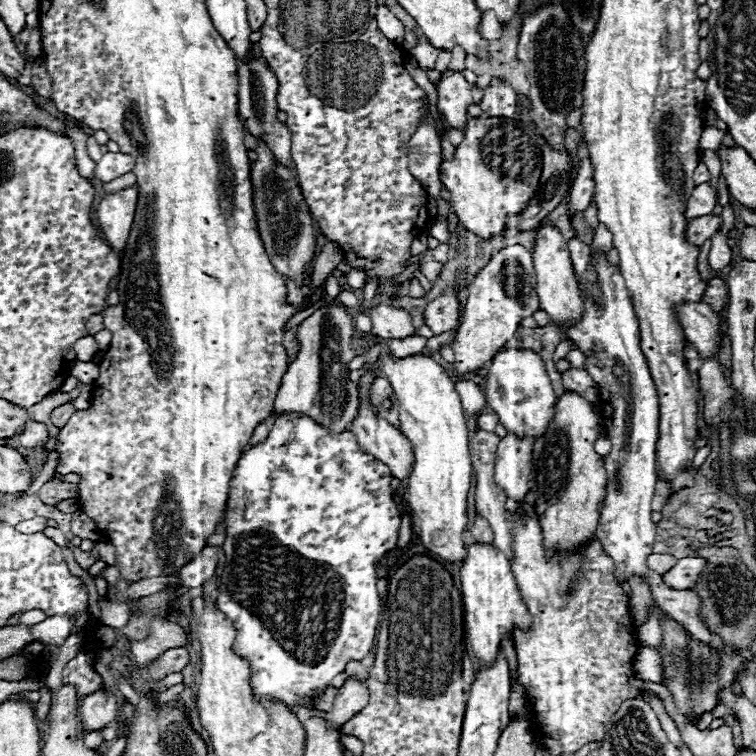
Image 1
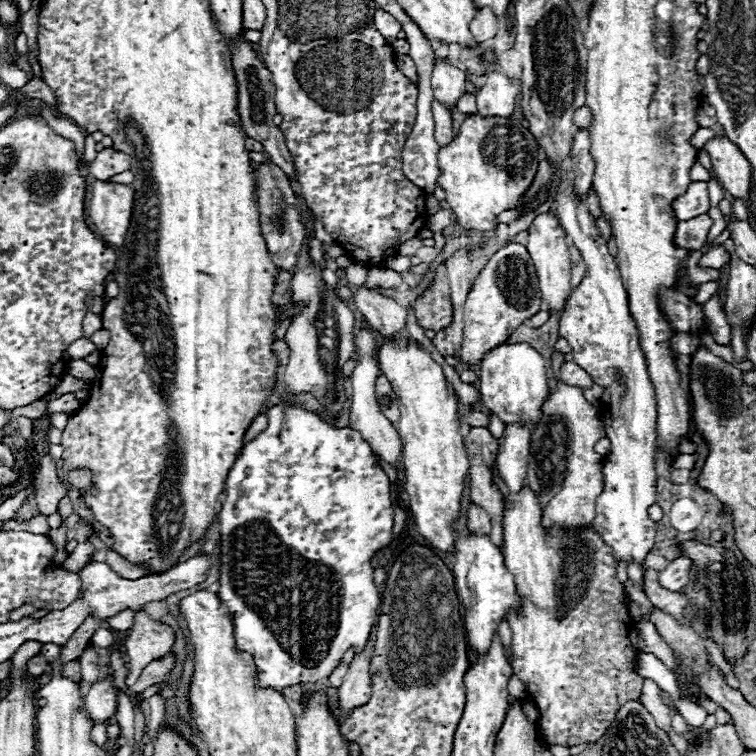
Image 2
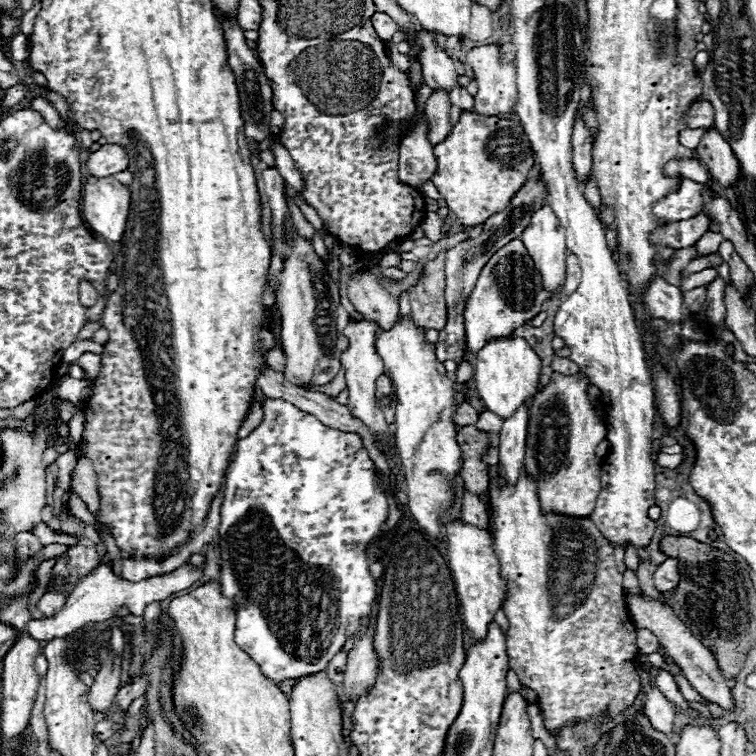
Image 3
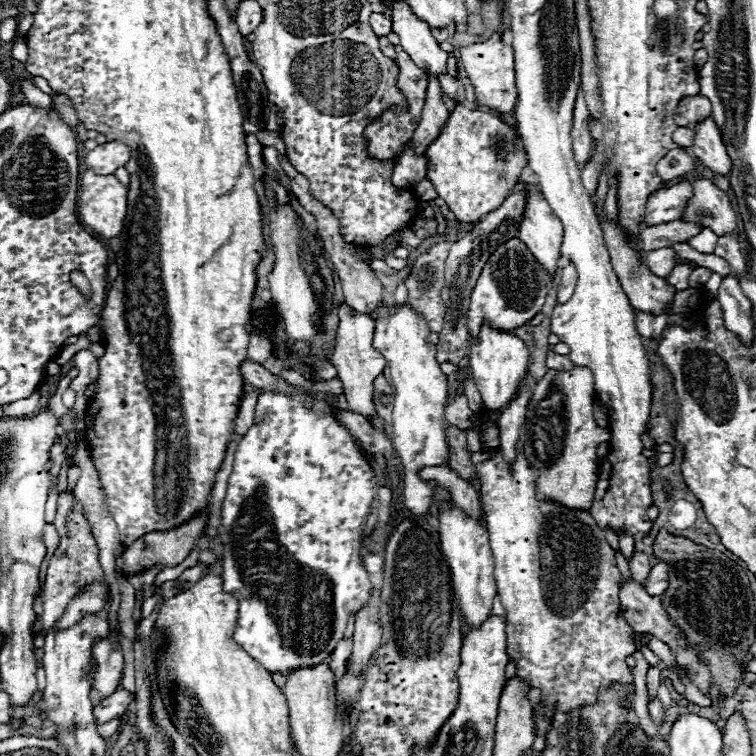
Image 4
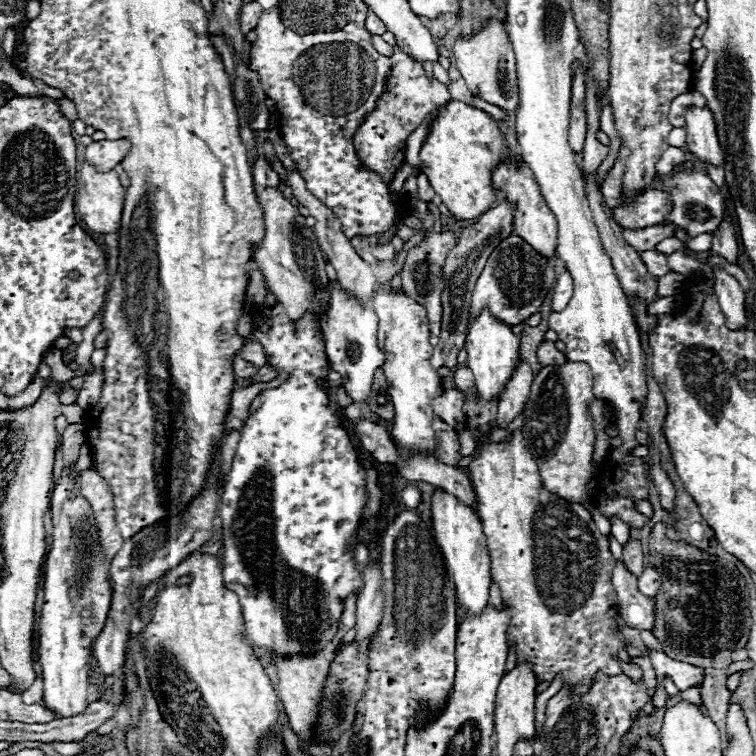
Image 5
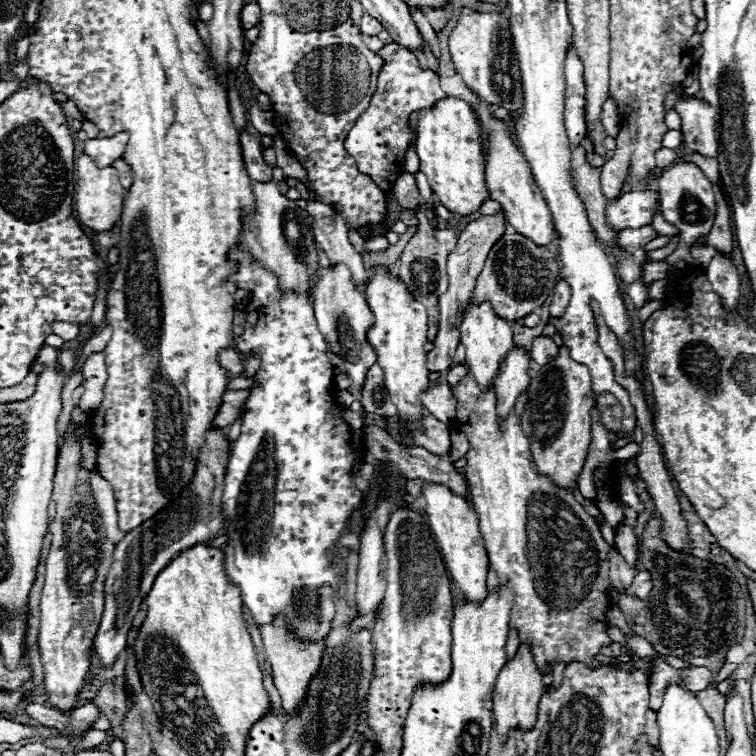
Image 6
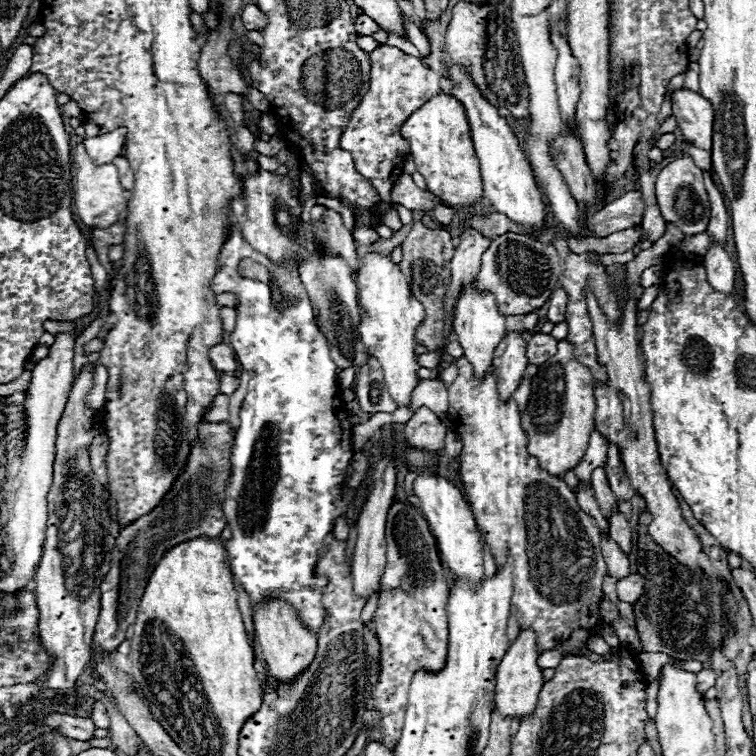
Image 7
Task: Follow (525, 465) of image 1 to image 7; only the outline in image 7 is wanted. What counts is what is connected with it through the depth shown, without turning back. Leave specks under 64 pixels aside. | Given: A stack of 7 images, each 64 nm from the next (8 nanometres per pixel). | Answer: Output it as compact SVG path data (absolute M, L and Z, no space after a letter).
M508 332L504 342L494 352L494 376L502 402L508 402L522 384L526 366L526 340L522 340L516 332Z

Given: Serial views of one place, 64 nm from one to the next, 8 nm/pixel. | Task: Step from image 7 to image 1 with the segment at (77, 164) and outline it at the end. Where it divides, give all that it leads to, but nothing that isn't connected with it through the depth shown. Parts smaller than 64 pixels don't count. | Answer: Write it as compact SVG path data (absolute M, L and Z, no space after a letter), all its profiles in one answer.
M126 188L118 194L104 194L96 206L96 222L104 240L114 250L124 250L138 204L138 190Z

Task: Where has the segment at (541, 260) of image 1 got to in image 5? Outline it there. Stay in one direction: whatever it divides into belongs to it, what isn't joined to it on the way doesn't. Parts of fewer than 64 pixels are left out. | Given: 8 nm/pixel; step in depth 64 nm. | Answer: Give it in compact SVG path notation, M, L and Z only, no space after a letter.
M500 164L492 172L492 186L500 190L504 200L518 204L518 210L514 212L514 232L522 240L526 240L536 252L540 252L540 256L550 260L556 254L556 246L558 246L558 222L552 210L548 208L546 200L542 198L538 184L534 182L534 176L528 170L528 166L514 168L514 164Z

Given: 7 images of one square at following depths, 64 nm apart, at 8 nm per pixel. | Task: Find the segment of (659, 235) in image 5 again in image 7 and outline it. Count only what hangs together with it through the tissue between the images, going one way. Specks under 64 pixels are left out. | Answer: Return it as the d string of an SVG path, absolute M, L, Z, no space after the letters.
M628 228L628 230L614 232L608 238L594 238L594 236L588 236L584 240L570 238L568 246L576 254L592 252L592 250L598 254L622 254L622 252L634 248L638 242L642 242L642 236L646 236L646 232L642 228Z

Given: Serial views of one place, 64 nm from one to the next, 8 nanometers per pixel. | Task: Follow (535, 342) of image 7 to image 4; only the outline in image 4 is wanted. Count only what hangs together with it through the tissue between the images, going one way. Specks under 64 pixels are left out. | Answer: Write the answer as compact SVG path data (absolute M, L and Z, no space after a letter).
M550 350L550 354L548 354L548 358L546 358L546 366L548 366L548 368L554 368L554 370L564 370L564 372L574 368L574 364L568 360L568 356L554 354L552 350Z

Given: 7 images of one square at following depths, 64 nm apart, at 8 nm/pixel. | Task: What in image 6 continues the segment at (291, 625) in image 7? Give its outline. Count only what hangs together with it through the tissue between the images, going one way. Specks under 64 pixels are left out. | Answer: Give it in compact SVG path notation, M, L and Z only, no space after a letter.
M278 616L278 620L274 622L274 626L264 626L262 628L262 642L264 642L264 652L266 652L266 660L272 664L274 670L274 684L280 692L282 698L282 708L292 714L300 708L302 698L306 698L308 686L312 682L312 678L318 674L320 664L322 664L322 644L312 644L312 642L300 642L296 640L288 630L286 630L286 622L282 616Z

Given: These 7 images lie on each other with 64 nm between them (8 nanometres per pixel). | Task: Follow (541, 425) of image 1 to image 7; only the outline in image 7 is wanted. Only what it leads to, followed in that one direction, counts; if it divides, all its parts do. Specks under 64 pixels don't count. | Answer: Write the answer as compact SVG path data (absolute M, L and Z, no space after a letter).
M472 284L470 288L466 288L456 304L456 316L454 316L454 332L464 348L464 358L472 364L476 378L484 378L486 372L492 368L494 364L494 352L496 346L506 338L506 320L504 316L498 312L496 302L490 294L478 294L476 286Z

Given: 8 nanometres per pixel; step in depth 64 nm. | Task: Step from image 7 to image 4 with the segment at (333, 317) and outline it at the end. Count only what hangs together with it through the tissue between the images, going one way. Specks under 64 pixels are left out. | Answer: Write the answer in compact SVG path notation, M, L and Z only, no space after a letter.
M342 306L340 312L340 326L336 332L336 348L332 354L332 362L338 370L338 376L344 384L344 394L348 400L348 406L352 412L364 416L364 418L372 418L376 416L376 408L372 404L372 392L374 392L374 380L378 374L384 372L386 360L384 356L372 346L374 340L374 330L376 330L376 320L368 314L352 314L350 306Z

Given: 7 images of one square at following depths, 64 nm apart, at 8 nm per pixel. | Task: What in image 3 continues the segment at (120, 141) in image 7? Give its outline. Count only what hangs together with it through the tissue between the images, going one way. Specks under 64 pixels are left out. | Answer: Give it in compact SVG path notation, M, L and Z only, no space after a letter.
M106 144L106 146L100 146L100 150L90 154L88 172L92 176L106 178L106 176L112 176L116 172L126 170L128 168L128 160L130 158L128 158L124 148L120 148L116 144Z

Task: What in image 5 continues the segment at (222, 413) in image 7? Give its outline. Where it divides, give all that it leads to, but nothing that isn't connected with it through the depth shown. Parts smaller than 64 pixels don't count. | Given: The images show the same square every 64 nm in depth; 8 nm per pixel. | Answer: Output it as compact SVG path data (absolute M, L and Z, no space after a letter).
M282 373L270 382L260 382L248 388L236 388L232 392L232 404L230 404L230 414L228 414L228 428L232 430L242 430L248 416L250 416L250 404L252 400L262 392L264 389L277 387L285 382L288 378L288 373Z

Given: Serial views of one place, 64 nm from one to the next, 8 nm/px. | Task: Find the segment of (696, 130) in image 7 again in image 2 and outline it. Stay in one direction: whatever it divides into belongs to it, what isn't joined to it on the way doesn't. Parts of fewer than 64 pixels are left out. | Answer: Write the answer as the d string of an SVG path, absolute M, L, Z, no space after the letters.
M714 138L710 140L704 150L708 150L712 158L712 166L716 172L718 182L726 192L730 192L734 198L750 200L752 190L752 166L746 160L746 156L740 152L736 144L732 144L726 138Z

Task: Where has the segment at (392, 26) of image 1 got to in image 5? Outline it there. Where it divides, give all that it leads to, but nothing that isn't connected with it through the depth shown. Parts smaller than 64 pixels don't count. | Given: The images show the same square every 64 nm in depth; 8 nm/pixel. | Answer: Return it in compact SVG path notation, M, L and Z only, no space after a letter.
M368 14L366 16L366 30L370 32L370 34L378 34L378 36L382 36L384 32L386 32L386 24L376 16L376 14Z

